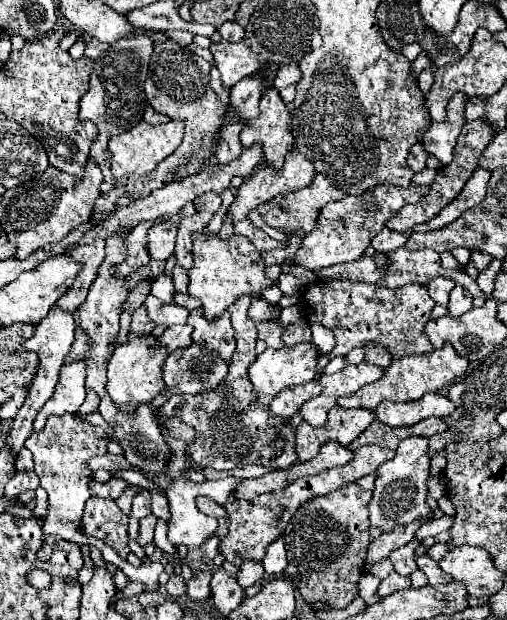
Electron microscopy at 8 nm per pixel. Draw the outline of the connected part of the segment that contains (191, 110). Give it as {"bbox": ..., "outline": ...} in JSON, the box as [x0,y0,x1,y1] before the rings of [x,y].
{"bbox":[94,41,228,223],"outline":[[[172,41],[154,47],[146,79],[146,97],[158,113],[164,113],[170,119],[182,119],[186,123],[184,145],[178,147],[174,155],[160,161],[150,175],[130,175],[126,187],[102,193],[94,203],[94,215],[100,217],[98,223],[102,223],[110,213],[114,213],[114,203],[118,197],[130,195],[134,199],[142,199],[148,197],[152,191],[172,183],[174,179],[184,179],[194,175],[196,167],[200,167],[200,163],[208,159],[208,151],[212,151],[212,139],[216,139],[220,127],[224,125],[224,115],[228,113],[228,107],[218,99],[218,95],[210,87],[210,63],[192,53],[190,49],[184,49]]]}

